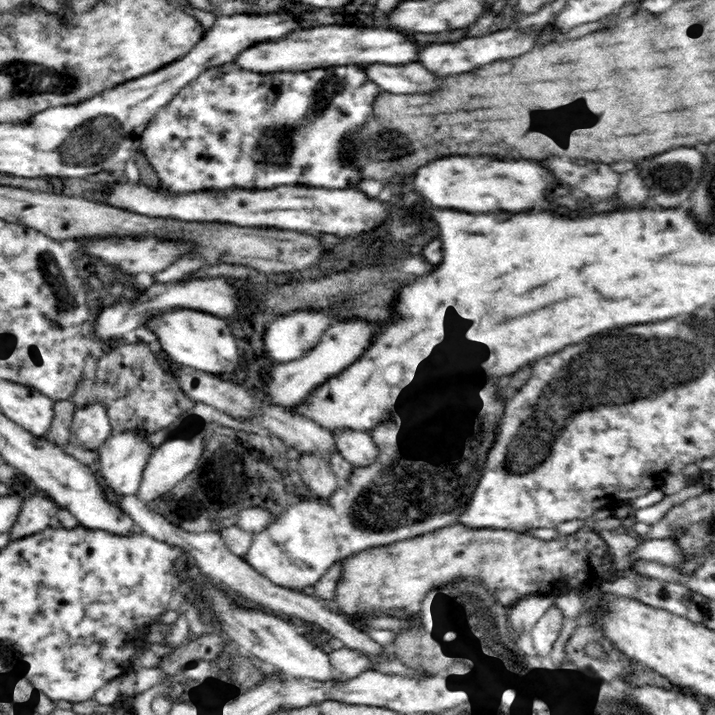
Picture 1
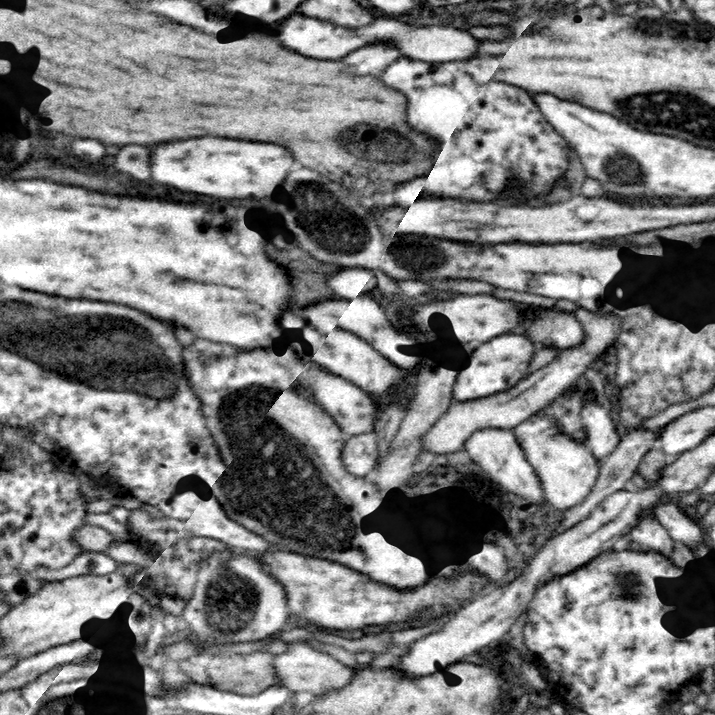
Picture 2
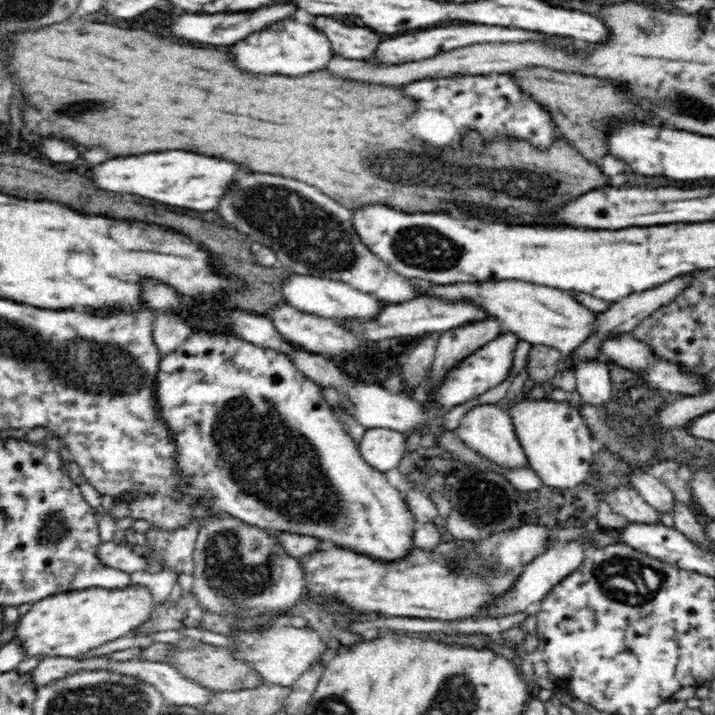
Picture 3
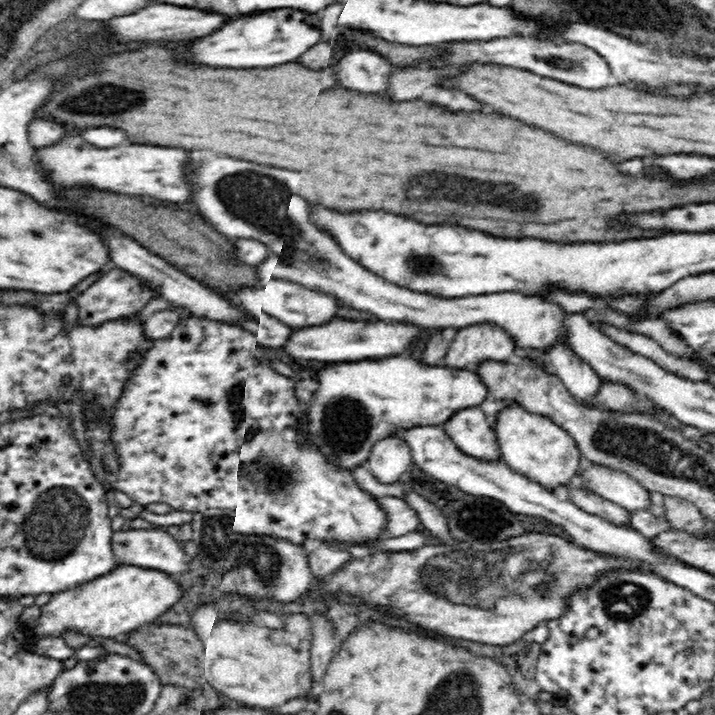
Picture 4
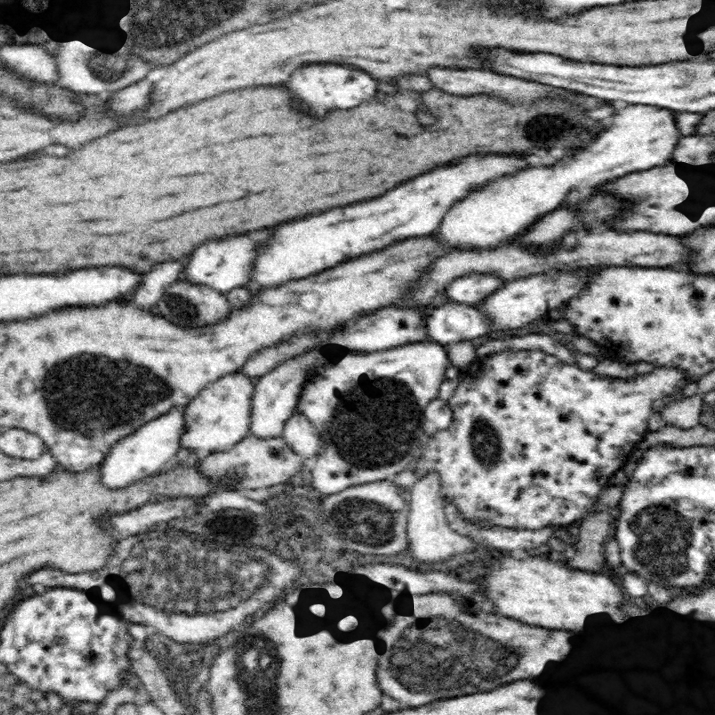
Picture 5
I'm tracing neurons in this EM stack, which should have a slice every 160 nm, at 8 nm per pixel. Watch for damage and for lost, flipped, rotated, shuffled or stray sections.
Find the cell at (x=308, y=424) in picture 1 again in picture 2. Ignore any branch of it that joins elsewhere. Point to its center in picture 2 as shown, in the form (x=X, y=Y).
(x=505, y=410)

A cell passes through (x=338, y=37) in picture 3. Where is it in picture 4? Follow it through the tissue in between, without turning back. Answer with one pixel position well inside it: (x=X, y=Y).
(x=364, y=72)

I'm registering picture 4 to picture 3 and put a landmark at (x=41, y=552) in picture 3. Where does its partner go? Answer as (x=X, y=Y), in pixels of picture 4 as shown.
(x=43, y=541)

